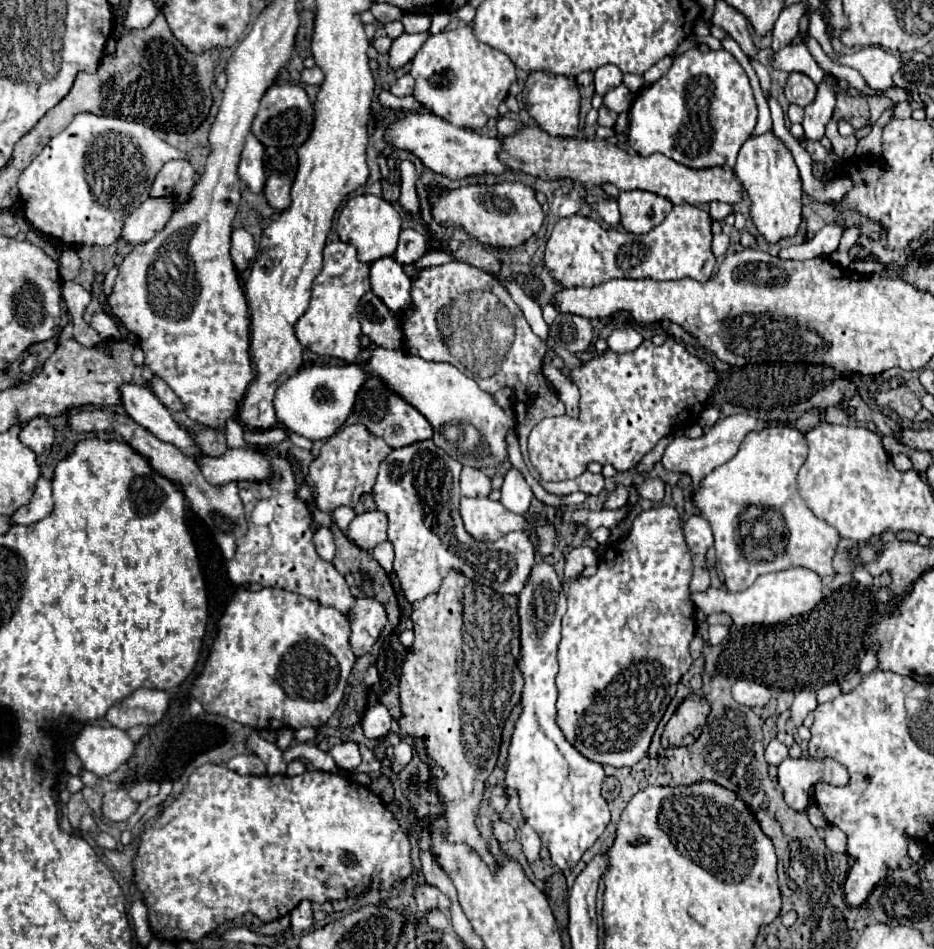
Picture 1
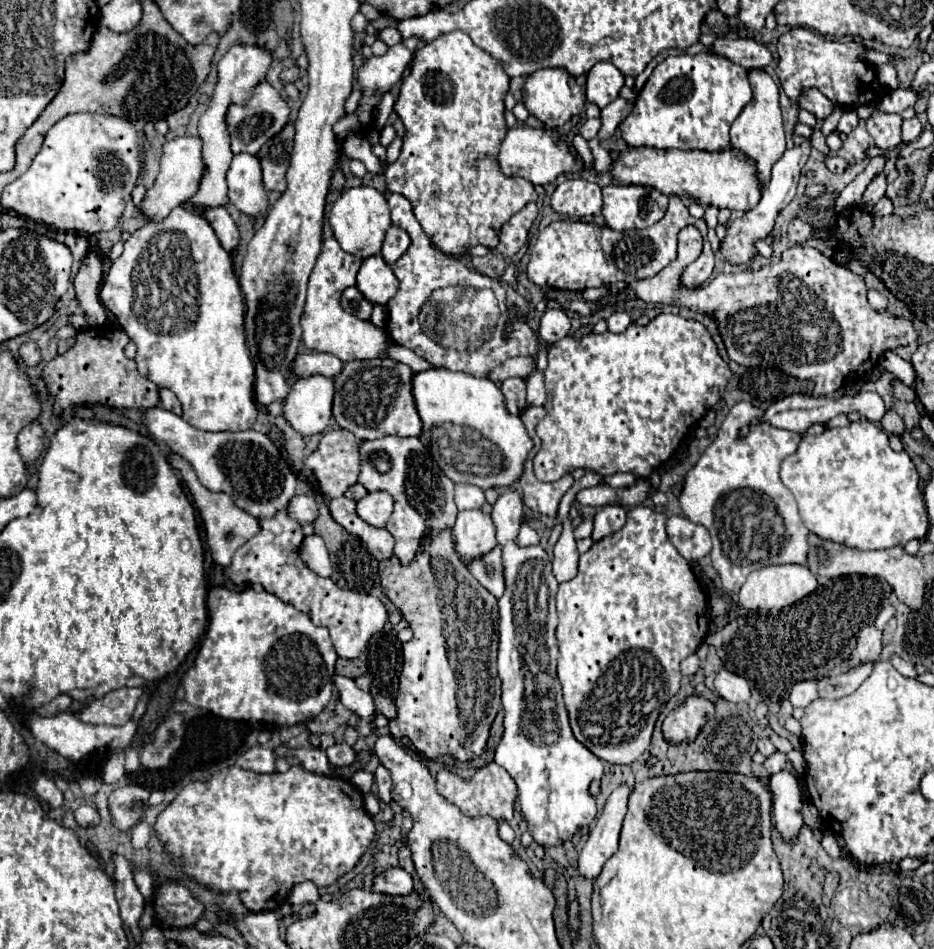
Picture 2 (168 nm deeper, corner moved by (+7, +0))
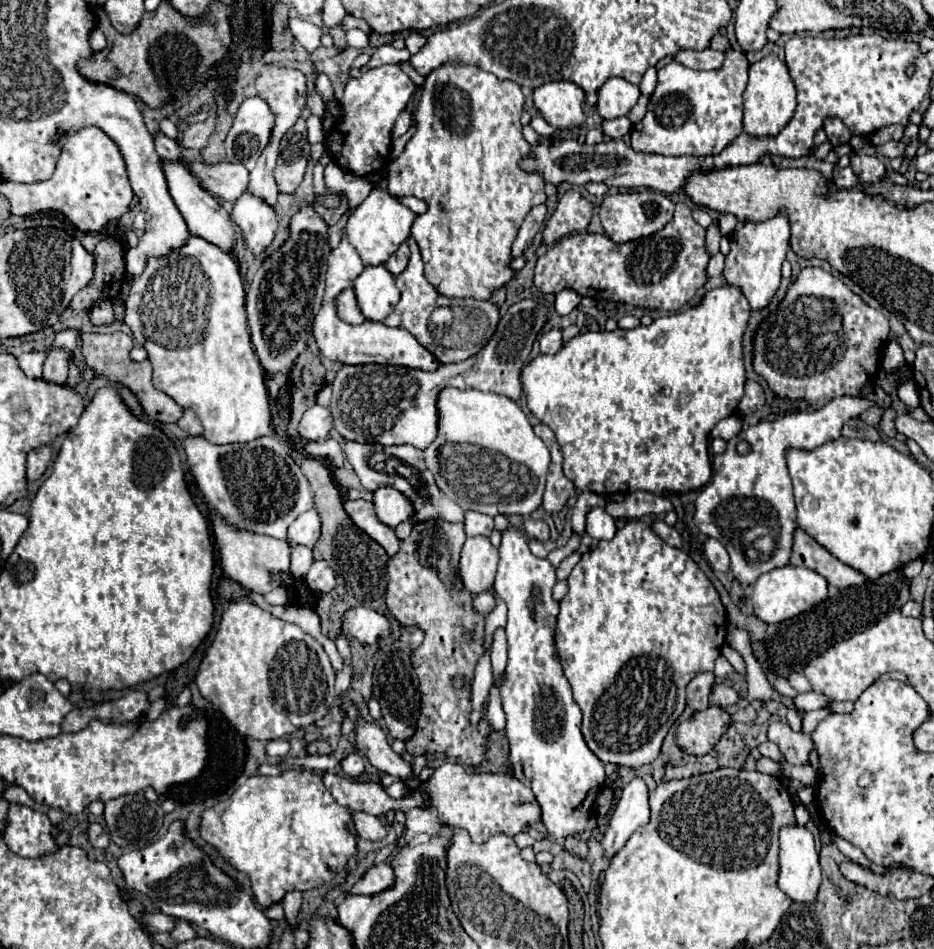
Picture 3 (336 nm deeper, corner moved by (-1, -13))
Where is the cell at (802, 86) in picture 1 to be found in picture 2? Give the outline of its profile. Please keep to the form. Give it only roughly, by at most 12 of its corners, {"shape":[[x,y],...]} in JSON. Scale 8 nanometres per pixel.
{"shape":[[806,88],[798,106],[826,118],[834,104],[816,88]]}

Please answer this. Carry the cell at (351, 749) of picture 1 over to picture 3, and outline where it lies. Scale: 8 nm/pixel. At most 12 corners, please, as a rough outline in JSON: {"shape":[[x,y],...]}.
{"shape":[[354,751],[342,761],[342,771],[358,777],[364,759]]}

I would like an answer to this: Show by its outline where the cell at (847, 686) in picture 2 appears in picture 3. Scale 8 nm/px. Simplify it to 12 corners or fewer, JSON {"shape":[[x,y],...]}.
{"shape":[[814,691],[796,695],[798,709],[814,711],[830,705],[824,695]]}

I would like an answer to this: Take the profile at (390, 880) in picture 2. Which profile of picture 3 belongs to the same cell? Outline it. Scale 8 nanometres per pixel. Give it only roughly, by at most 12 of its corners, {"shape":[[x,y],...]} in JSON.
{"shape":[[378,863],[350,893],[380,893],[394,881],[388,863]]}

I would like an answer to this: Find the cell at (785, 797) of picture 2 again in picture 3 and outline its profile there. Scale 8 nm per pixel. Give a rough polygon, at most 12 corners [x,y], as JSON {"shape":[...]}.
{"shape":[[780,831],[778,887],[800,905],[822,883],[812,833]]}

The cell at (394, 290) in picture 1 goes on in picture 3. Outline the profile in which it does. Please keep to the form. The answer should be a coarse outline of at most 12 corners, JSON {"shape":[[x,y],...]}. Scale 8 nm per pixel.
{"shape":[[368,265],[354,281],[362,315],[384,321],[400,301],[392,273]]}

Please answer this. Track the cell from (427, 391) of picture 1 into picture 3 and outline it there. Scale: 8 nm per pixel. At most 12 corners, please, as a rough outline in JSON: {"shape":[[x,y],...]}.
{"shape":[[448,387],[424,449],[464,511],[530,515],[550,451],[512,399]]}

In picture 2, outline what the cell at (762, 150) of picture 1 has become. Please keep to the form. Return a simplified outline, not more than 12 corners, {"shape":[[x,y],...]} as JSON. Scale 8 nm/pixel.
{"shape":[[748,76],[754,98],[730,128],[730,148],[756,164],[760,188],[786,150],[778,86]]}

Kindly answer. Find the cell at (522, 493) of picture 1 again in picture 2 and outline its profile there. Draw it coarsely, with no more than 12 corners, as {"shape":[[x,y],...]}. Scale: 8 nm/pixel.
{"shape":[[522,496],[492,506],[504,548],[500,764],[532,838],[596,818],[602,760],[556,678],[558,582],[514,544]]}

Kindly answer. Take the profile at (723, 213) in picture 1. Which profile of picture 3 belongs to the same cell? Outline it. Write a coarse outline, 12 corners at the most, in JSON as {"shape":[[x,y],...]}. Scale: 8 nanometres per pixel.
{"shape":[[716,223],[708,227],[706,251],[710,257],[720,251],[720,231]]}

